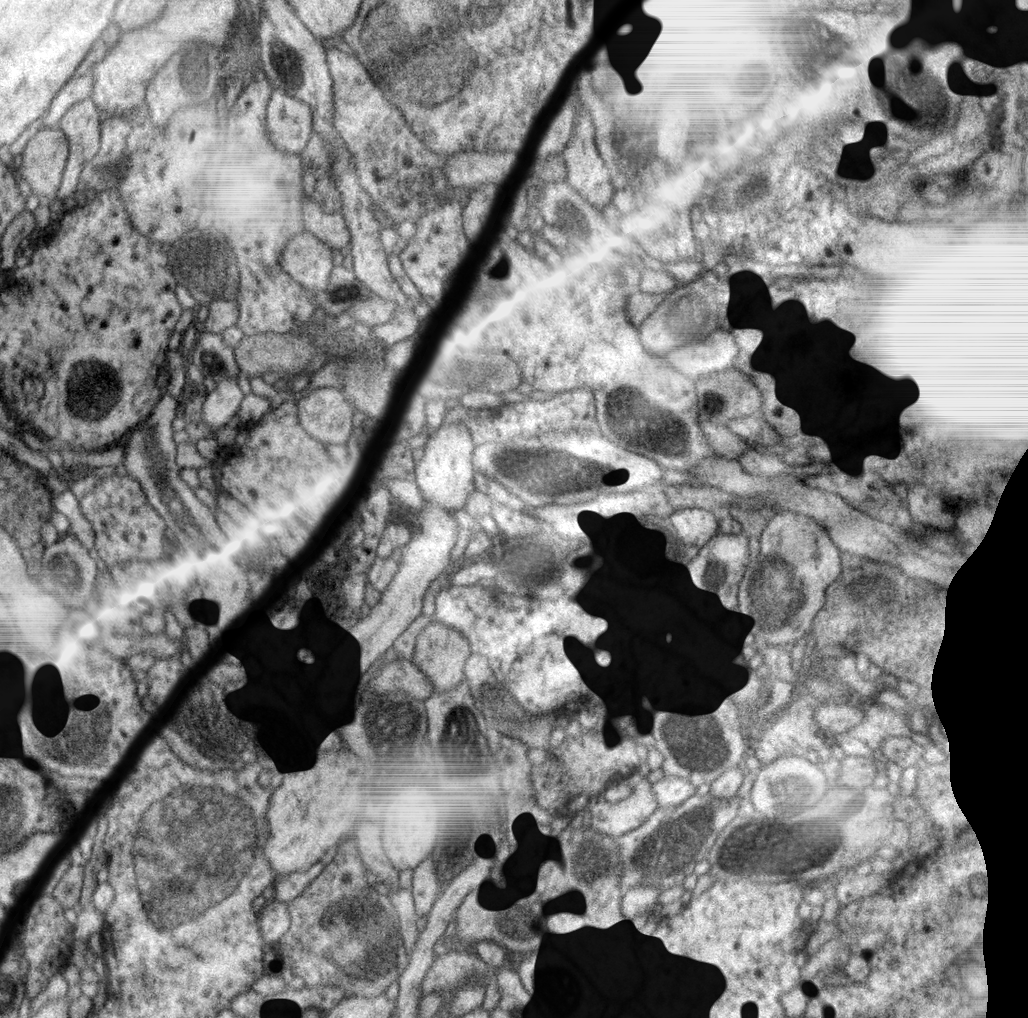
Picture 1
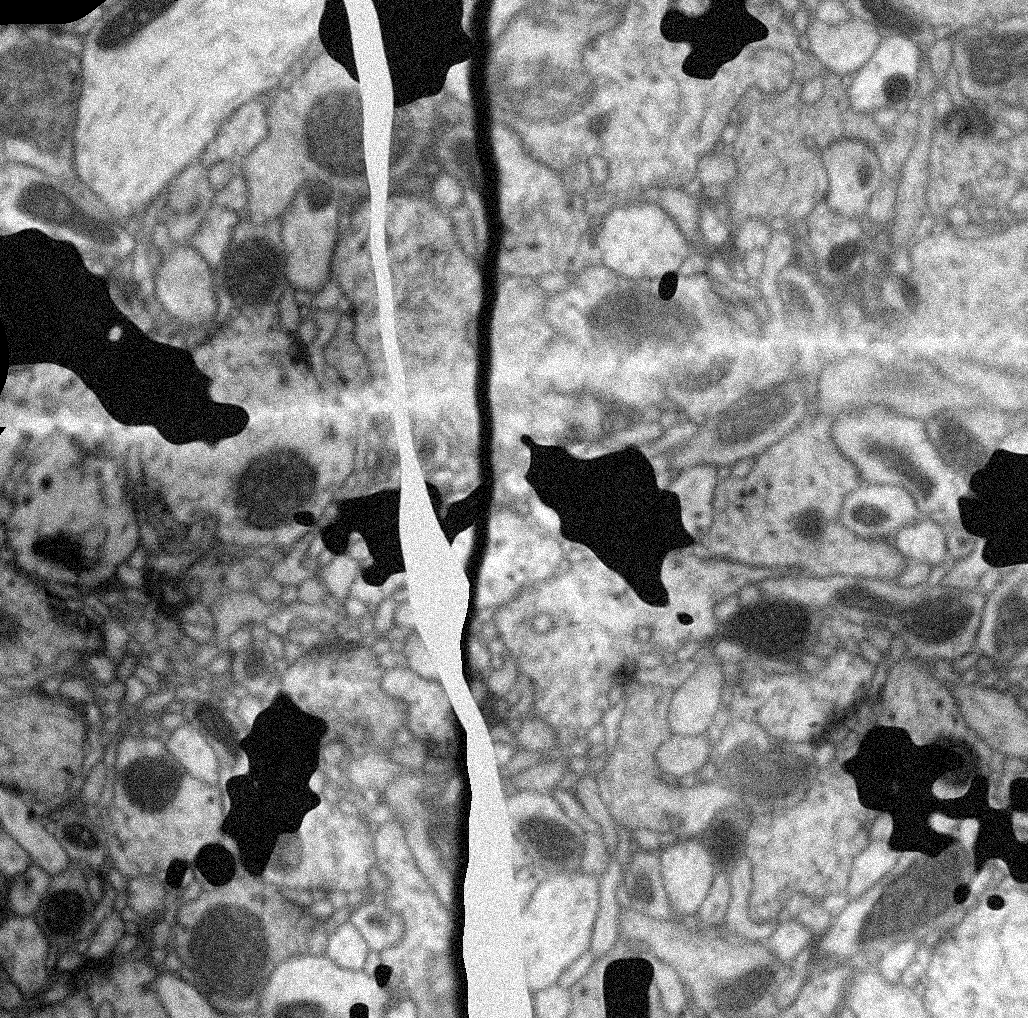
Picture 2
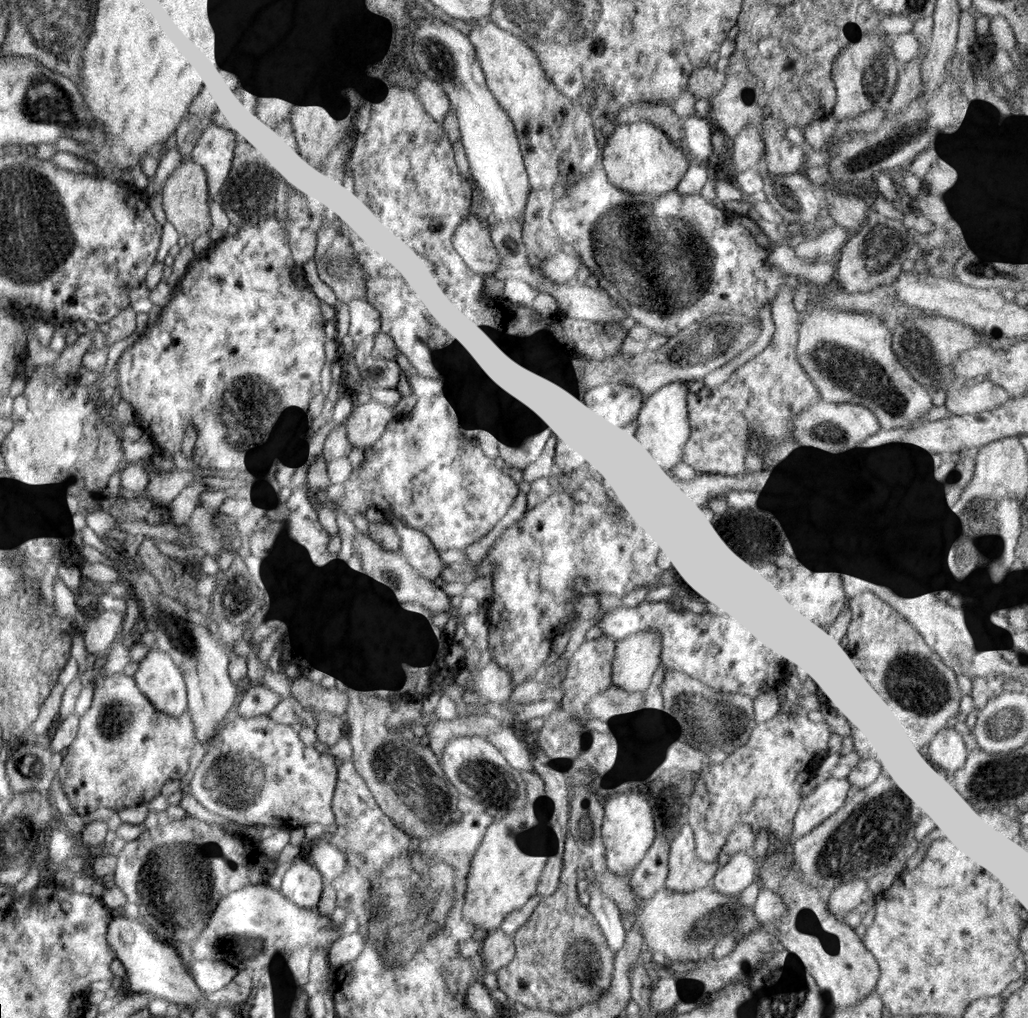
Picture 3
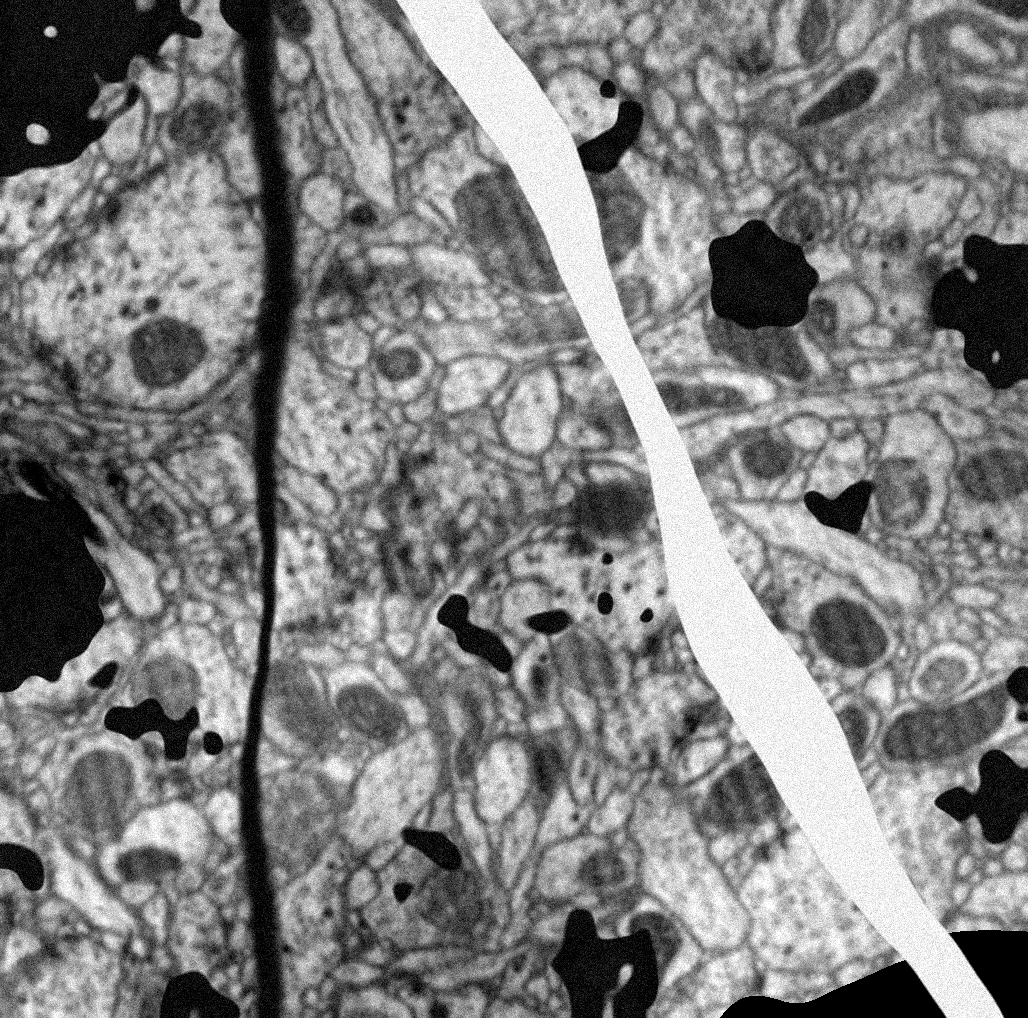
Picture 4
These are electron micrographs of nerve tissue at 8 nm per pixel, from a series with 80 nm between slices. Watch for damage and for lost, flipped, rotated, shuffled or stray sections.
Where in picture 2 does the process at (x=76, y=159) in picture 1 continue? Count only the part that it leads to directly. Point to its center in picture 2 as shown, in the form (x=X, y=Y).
(x=212, y=241)

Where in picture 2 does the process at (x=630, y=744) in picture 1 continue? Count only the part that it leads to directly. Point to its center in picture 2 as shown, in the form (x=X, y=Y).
(x=809, y=848)

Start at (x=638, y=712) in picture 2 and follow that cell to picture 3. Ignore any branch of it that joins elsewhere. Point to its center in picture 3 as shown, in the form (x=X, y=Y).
(x=569, y=745)

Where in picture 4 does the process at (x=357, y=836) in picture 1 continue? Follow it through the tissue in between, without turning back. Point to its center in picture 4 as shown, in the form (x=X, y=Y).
(x=472, y=828)

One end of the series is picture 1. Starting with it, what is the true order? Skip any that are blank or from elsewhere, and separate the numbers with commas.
1, 4, 3, 2

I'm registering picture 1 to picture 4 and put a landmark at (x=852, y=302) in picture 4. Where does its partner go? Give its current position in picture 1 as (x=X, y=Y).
(x=752, y=398)

